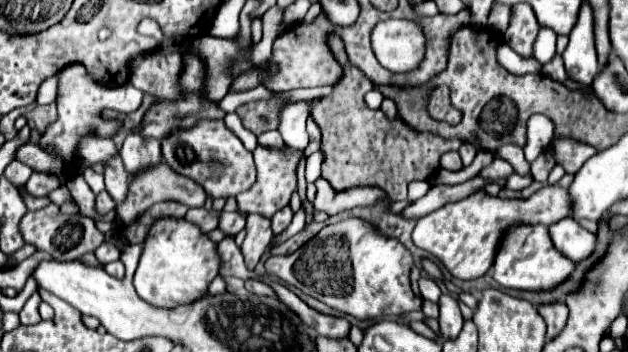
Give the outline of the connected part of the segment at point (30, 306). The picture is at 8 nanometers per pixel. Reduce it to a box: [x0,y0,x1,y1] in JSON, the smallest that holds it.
[20,291,40,325]

